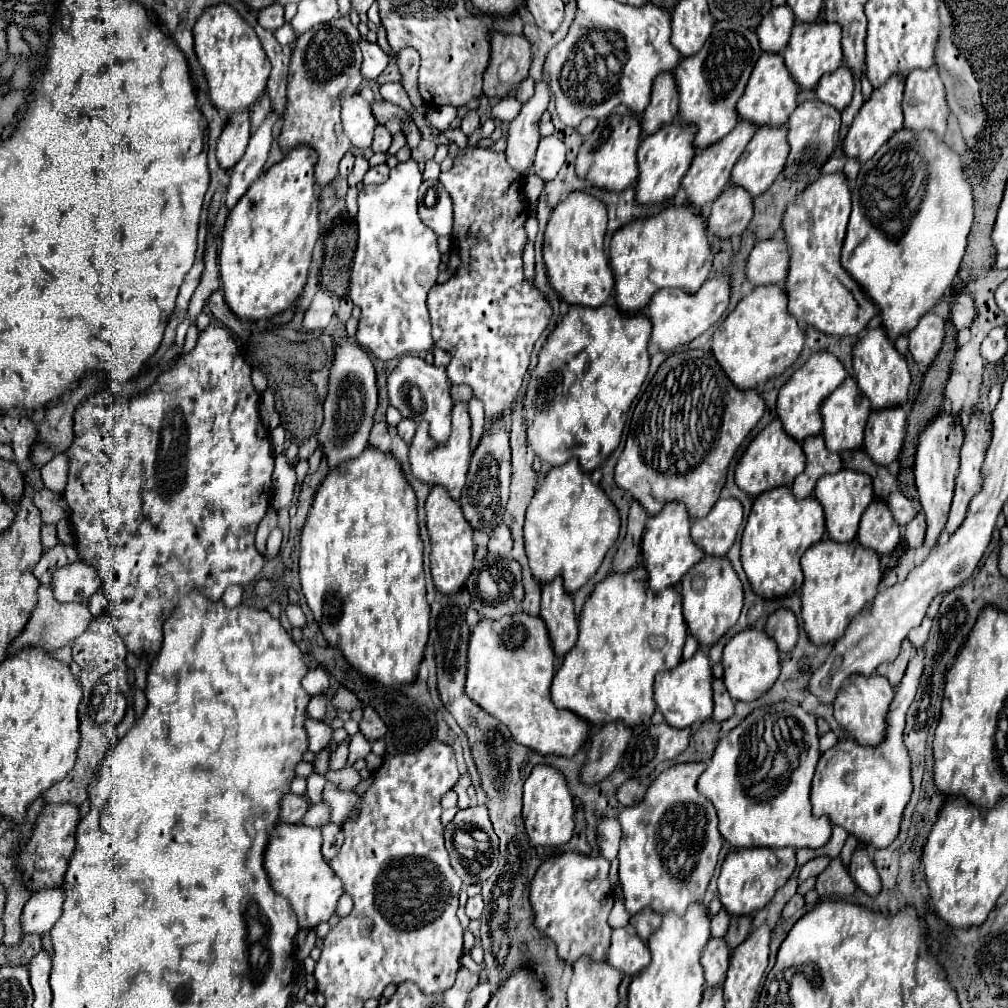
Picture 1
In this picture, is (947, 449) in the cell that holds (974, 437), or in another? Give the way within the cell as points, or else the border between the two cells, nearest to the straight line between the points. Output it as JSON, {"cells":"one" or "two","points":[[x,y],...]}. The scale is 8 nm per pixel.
{"cells":"two","points":[[944,529],[954,497],[955,479],[958,473],[958,466],[960,466],[960,450],[964,439],[965,421]]}

